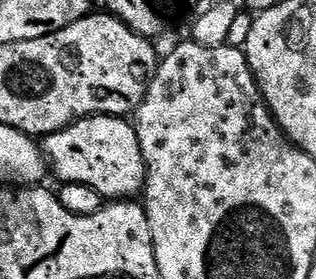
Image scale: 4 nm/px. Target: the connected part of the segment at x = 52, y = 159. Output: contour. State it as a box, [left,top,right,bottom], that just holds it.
[43,116,145,202]

